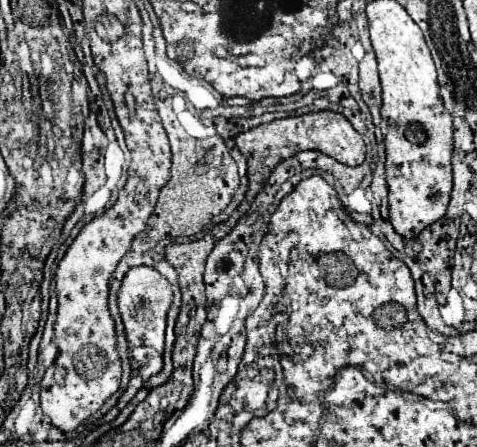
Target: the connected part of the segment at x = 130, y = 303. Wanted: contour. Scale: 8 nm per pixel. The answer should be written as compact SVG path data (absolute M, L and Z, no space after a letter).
M139 265L131 267L123 279L121 291L119 291L119 309L121 317L125 323L127 331L127 341L129 341L129 351L133 355L133 377L127 387L127 391L121 395L119 403L111 411L111 421L117 417L117 413L135 397L135 393L143 387L143 383L151 377L157 375L163 369L163 347L165 347L165 317L173 301L173 291L171 283L153 267Z

